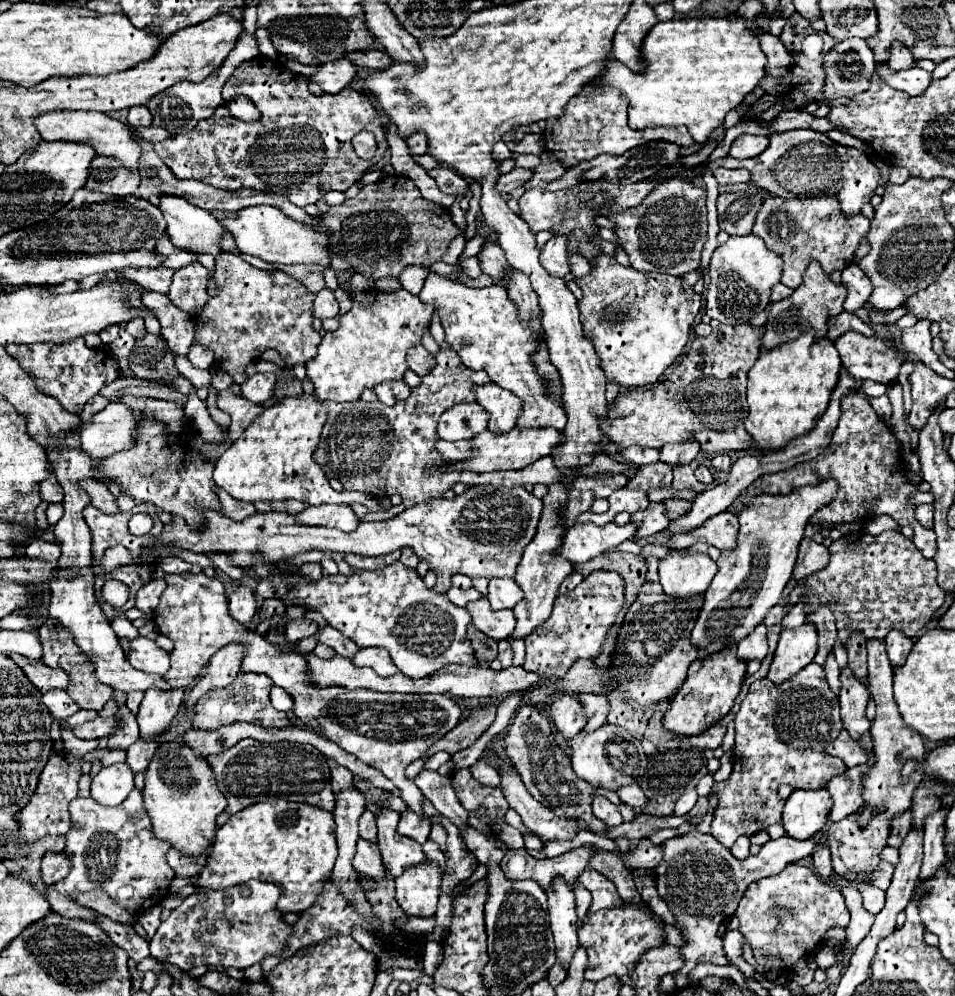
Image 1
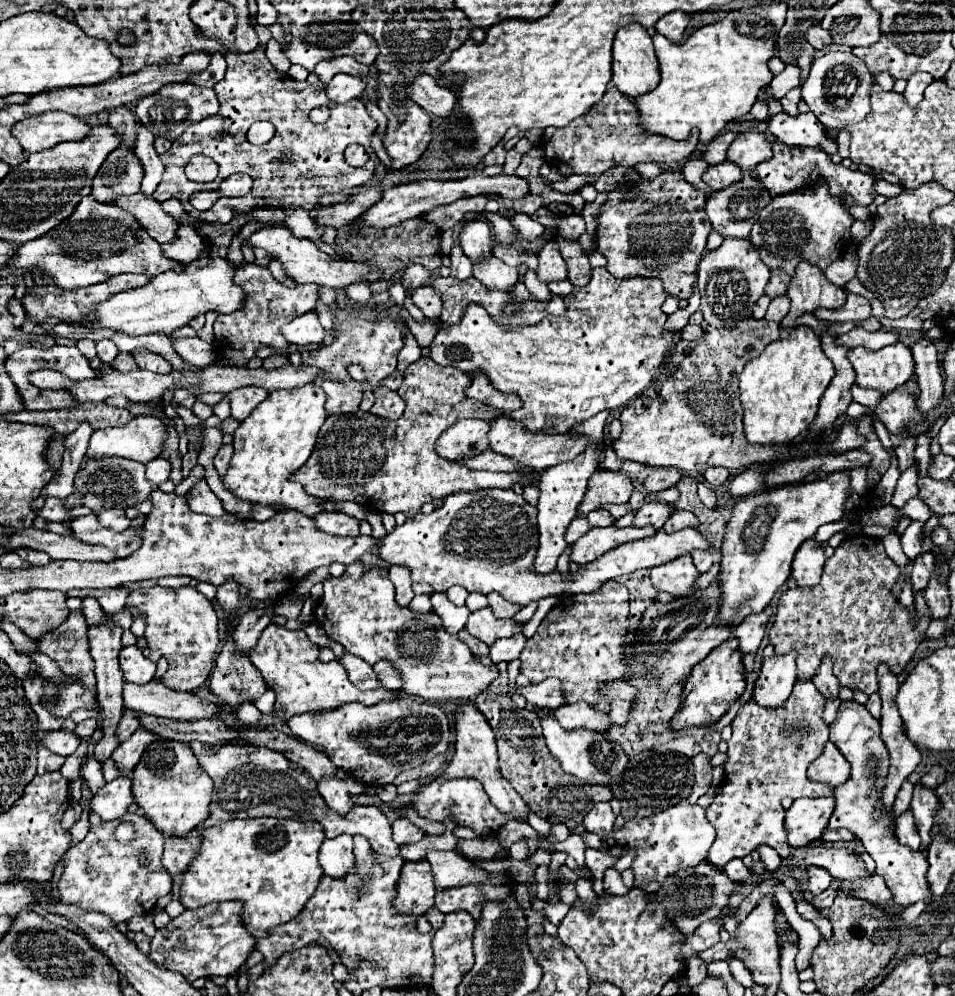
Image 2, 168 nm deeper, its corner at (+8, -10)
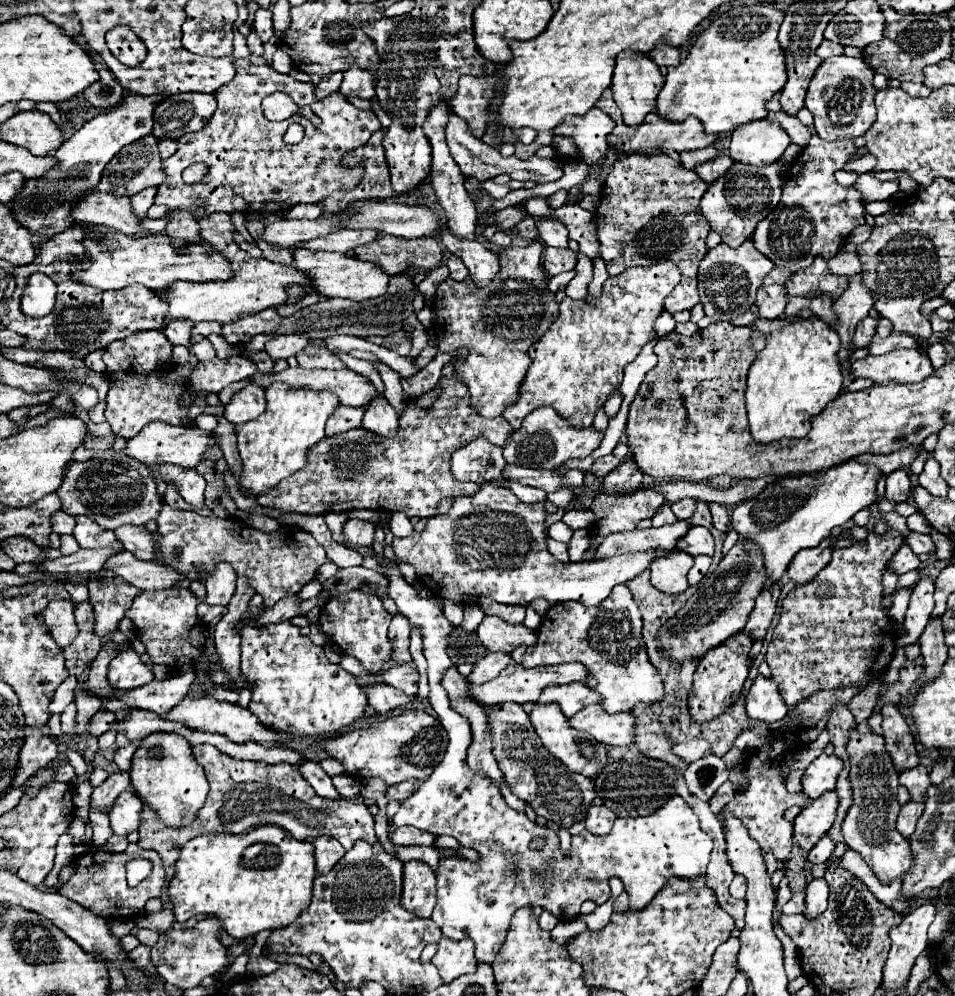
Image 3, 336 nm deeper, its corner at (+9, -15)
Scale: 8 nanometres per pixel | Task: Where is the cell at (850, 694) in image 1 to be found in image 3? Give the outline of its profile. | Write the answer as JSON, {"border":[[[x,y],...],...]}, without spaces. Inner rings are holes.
{"border":[[[854,728],[854,732],[850,732],[848,756],[852,766],[850,782],[854,792],[854,804],[842,824],[842,834],[846,838],[846,844],[858,854],[862,854],[870,870],[882,882],[900,878],[904,876],[904,872],[910,870],[912,856],[910,856],[908,840],[896,830],[896,818],[900,812],[900,804],[896,800],[898,772],[892,764],[888,750],[884,748],[884,738],[870,730]]]}

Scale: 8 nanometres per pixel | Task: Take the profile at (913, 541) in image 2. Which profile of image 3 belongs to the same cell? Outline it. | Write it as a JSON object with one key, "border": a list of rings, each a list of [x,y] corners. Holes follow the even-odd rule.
{"border":[[[904,544],[904,546],[892,556],[892,560],[888,562],[888,568],[890,568],[894,574],[902,576],[902,574],[906,574],[906,572],[910,572],[910,570],[918,570],[918,568],[920,568],[920,560],[918,560],[918,556],[914,556],[914,552],[910,552],[908,544]]]}

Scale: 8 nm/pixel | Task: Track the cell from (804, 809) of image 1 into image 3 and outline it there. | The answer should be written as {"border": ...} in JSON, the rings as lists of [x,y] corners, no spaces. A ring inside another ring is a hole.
{"border":[[[826,792],[820,798],[812,800],[808,806],[802,808],[802,812],[794,820],[794,838],[804,850],[810,850],[816,846],[816,842],[830,830],[836,818],[838,810],[838,794]]]}

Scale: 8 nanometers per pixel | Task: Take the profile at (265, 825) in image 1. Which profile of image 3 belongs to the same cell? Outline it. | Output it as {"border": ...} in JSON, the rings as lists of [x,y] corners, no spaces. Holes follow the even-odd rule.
{"border":[[[254,828],[242,836],[206,834],[186,842],[168,886],[178,922],[196,914],[222,920],[222,928],[236,940],[246,940],[270,928],[282,928],[310,904],[314,882],[314,848],[310,842],[286,836],[282,828]]]}

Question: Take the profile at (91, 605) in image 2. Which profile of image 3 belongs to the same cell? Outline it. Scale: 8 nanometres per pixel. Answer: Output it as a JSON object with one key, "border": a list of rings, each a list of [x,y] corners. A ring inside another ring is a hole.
{"border":[[[64,582],[64,588],[70,592],[72,602],[86,602],[88,600],[88,586],[86,586],[86,582],[80,582],[80,584]]]}

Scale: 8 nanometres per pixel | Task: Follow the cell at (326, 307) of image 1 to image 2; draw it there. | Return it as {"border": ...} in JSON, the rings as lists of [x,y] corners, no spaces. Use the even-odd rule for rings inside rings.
{"border":[[[307,311],[297,319],[293,319],[291,323],[287,323],[287,327],[283,327],[283,337],[295,345],[321,343],[325,337],[325,329],[321,327],[317,313]]]}

